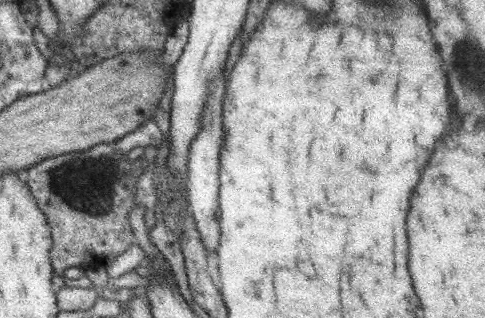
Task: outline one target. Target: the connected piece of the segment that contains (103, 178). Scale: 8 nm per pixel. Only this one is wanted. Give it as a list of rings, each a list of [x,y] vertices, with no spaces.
[[[98,143],[81,152],[82,158],[78,151],[65,152],[45,158],[26,170],[30,194],[38,208],[47,216],[53,242],[50,248],[50,264],[53,275],[58,277],[63,277],[63,271],[69,267],[108,267],[116,256],[128,250],[130,243],[134,241],[126,214],[140,205],[140,198],[134,194],[135,184],[132,184],[136,182],[132,174],[138,174],[140,171],[130,164],[132,160],[128,160],[128,156],[120,156],[114,152],[114,144]]]

